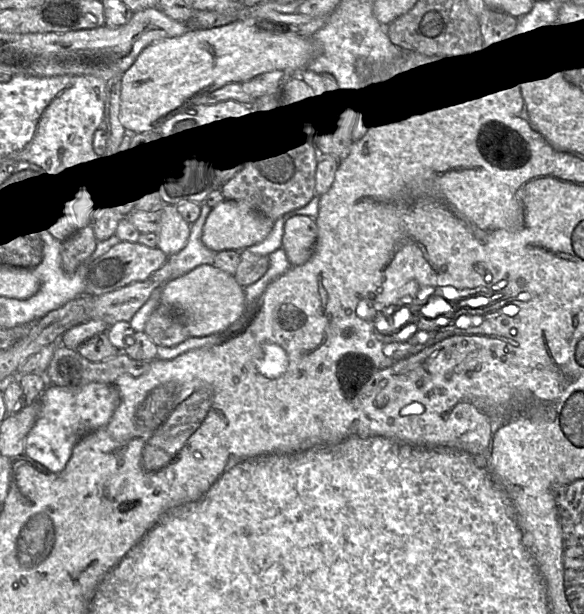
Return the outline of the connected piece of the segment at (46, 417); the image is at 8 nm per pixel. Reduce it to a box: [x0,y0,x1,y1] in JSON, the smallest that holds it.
[24,383,119,472]

